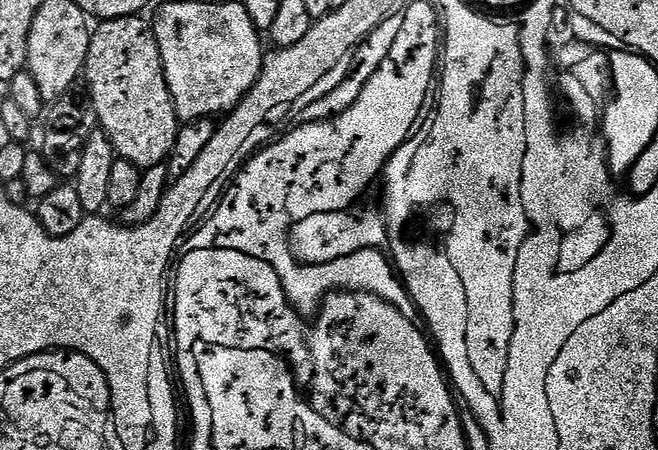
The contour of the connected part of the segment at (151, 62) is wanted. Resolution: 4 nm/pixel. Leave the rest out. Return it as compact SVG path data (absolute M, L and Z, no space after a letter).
M137 14L97 23L82 73L83 79L85 81L88 79L86 91L90 97L95 119L98 121L99 131L107 136L119 159L129 160L142 170L167 161L168 155L172 153L176 135L180 133L182 127L181 121L176 118L176 107L164 77L156 35L151 23L147 19L144 21L144 18L143 15Z

